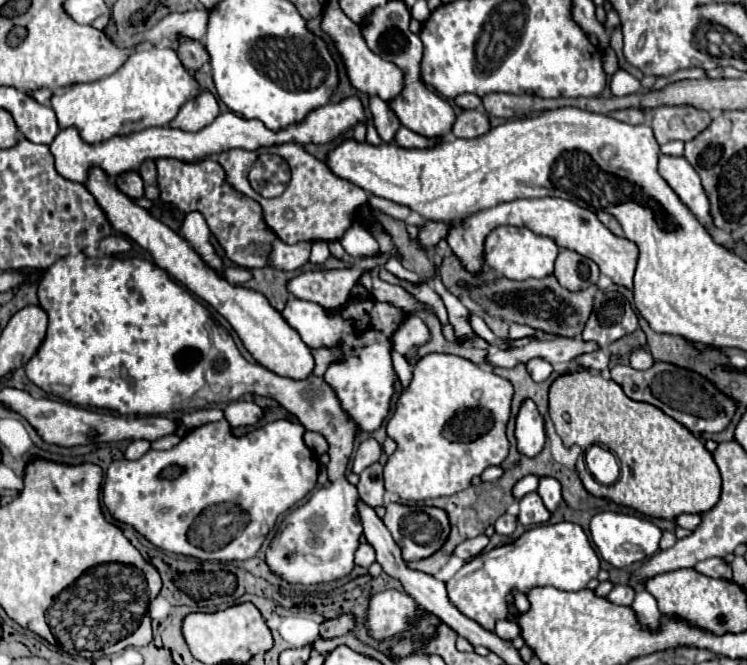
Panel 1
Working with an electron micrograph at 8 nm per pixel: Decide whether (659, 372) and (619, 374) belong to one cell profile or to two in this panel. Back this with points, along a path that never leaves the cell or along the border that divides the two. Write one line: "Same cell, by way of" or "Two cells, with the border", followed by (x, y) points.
Same cell, by way of (648, 380), (639, 380)

